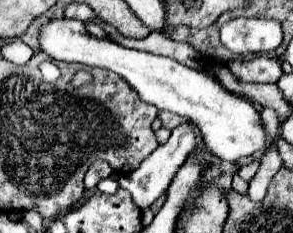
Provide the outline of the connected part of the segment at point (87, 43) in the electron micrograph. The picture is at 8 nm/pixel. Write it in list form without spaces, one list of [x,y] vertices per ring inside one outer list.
[[[51,19],[49,23],[39,27],[39,51],[47,53],[55,61],[81,63],[89,67],[109,69],[123,77],[143,99],[159,107],[161,111],[171,111],[181,117],[187,117],[195,127],[199,127],[203,143],[207,151],[223,161],[237,161],[241,157],[249,157],[253,151],[261,149],[265,143],[265,131],[261,123],[259,111],[251,105],[251,101],[229,93],[217,79],[211,75],[185,67],[171,57],[153,55],[147,51],[135,51],[117,45],[111,39],[93,37],[83,21],[75,19]]]

